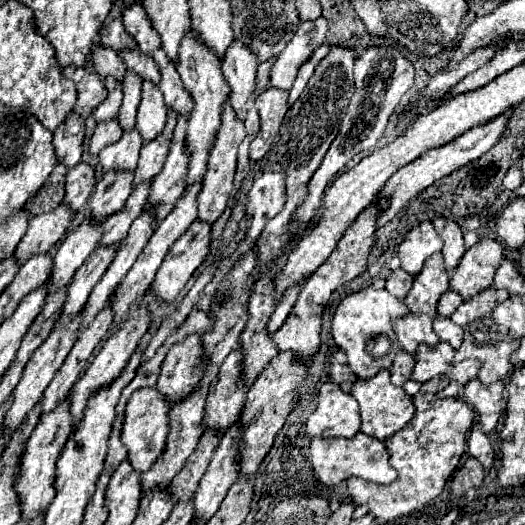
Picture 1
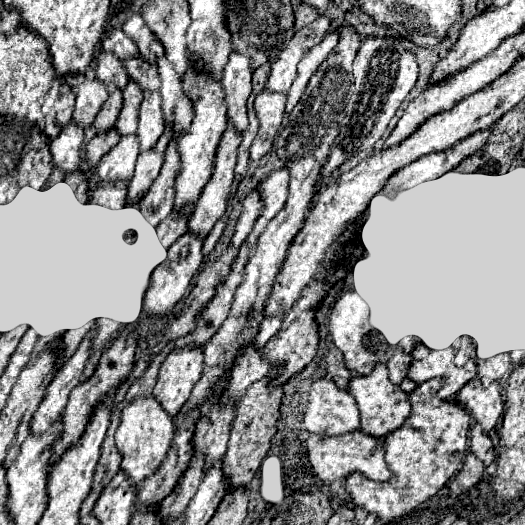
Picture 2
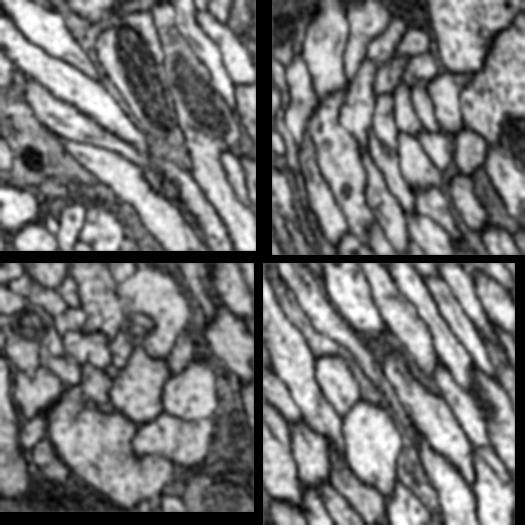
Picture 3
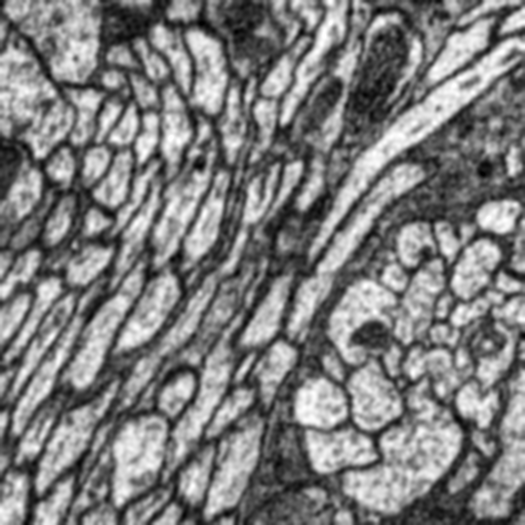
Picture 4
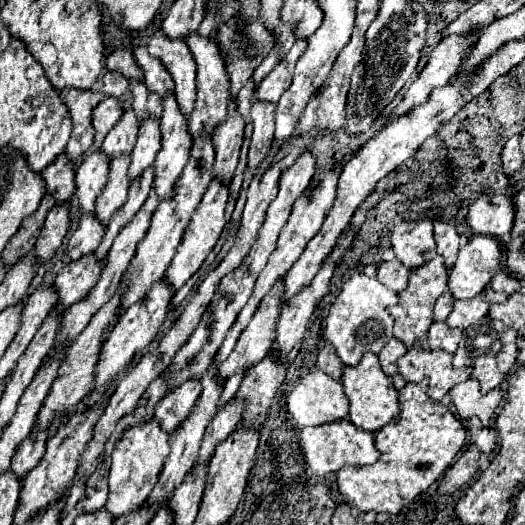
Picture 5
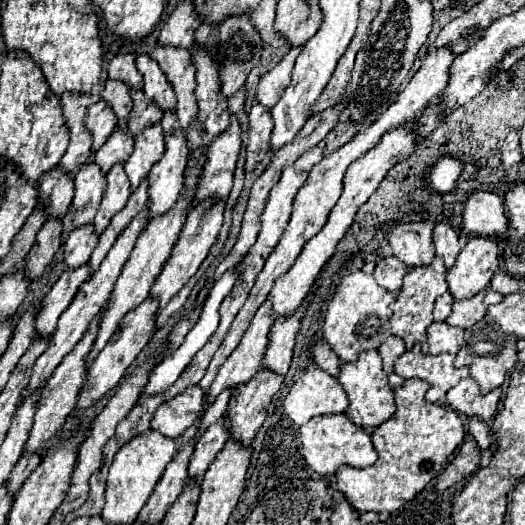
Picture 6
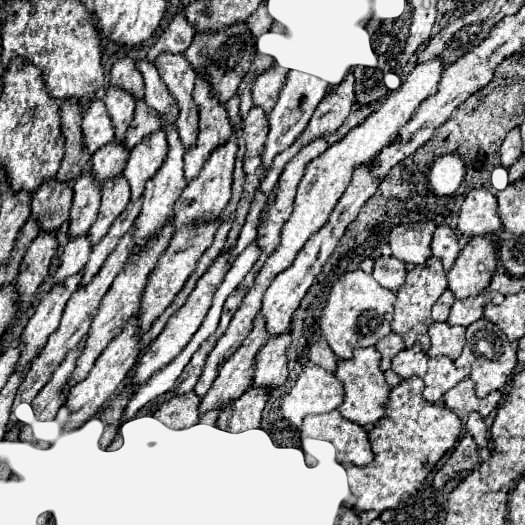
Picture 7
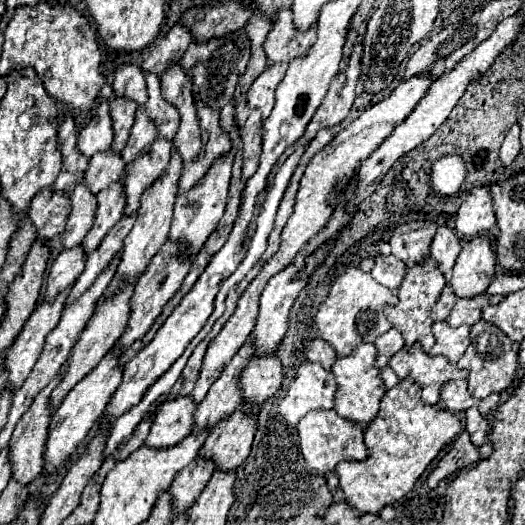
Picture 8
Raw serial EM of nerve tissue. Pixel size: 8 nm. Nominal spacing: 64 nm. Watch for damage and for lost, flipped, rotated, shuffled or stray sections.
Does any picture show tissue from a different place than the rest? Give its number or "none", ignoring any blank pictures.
none

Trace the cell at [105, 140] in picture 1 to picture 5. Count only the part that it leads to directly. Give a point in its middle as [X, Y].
[92, 175]

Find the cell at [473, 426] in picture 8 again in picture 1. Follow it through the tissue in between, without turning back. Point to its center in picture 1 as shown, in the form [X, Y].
[480, 448]

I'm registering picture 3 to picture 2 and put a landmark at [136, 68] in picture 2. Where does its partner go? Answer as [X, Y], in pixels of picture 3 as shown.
[397, 60]

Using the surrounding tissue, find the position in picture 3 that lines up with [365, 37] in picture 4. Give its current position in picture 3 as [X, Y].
[152, 25]

